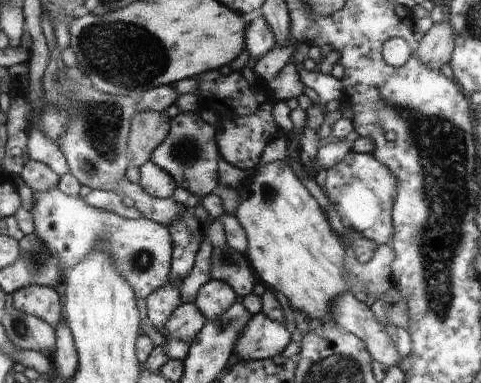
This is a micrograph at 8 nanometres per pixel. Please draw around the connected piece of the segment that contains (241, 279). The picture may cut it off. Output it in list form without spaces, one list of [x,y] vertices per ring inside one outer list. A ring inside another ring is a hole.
[[[213,247],[211,255],[211,279],[227,283],[237,296],[243,298],[253,293],[254,286],[259,281],[245,252],[232,248],[219,251],[217,247]]]

